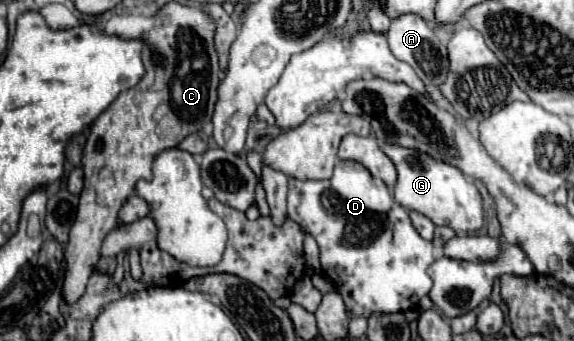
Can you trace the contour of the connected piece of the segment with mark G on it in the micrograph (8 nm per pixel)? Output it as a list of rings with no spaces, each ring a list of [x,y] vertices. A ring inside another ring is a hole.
[[[383,144],[381,150],[397,168],[399,178],[395,184],[395,202],[405,210],[421,212],[437,226],[451,226],[457,234],[473,234],[483,226],[481,194],[467,176],[459,174],[459,170],[445,162],[435,162],[431,156],[419,154],[417,150],[403,150],[401,146],[391,144]]]

